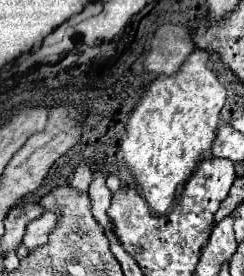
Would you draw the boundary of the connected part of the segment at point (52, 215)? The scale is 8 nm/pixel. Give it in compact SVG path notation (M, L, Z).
M43 212L39 218L35 218L33 222L27 224L27 232L23 238L23 244L27 246L27 250L35 250L39 246L43 246L47 242L49 232L55 228L59 214L57 212Z

